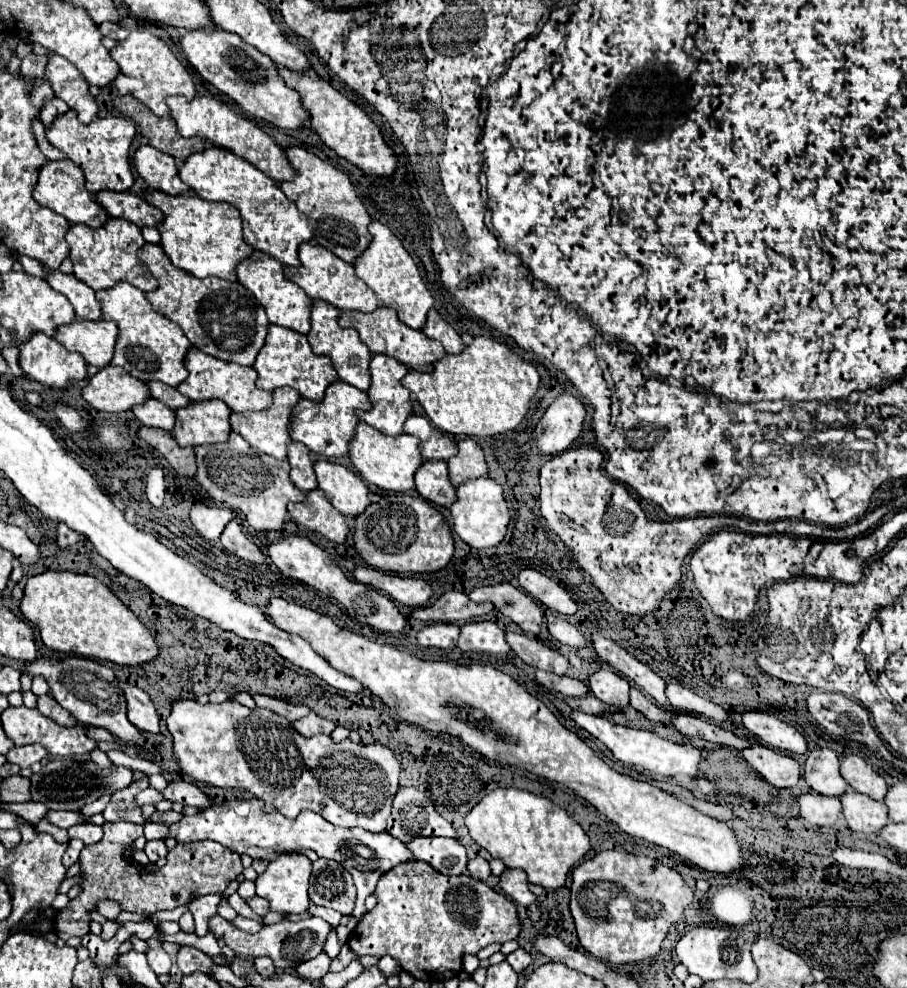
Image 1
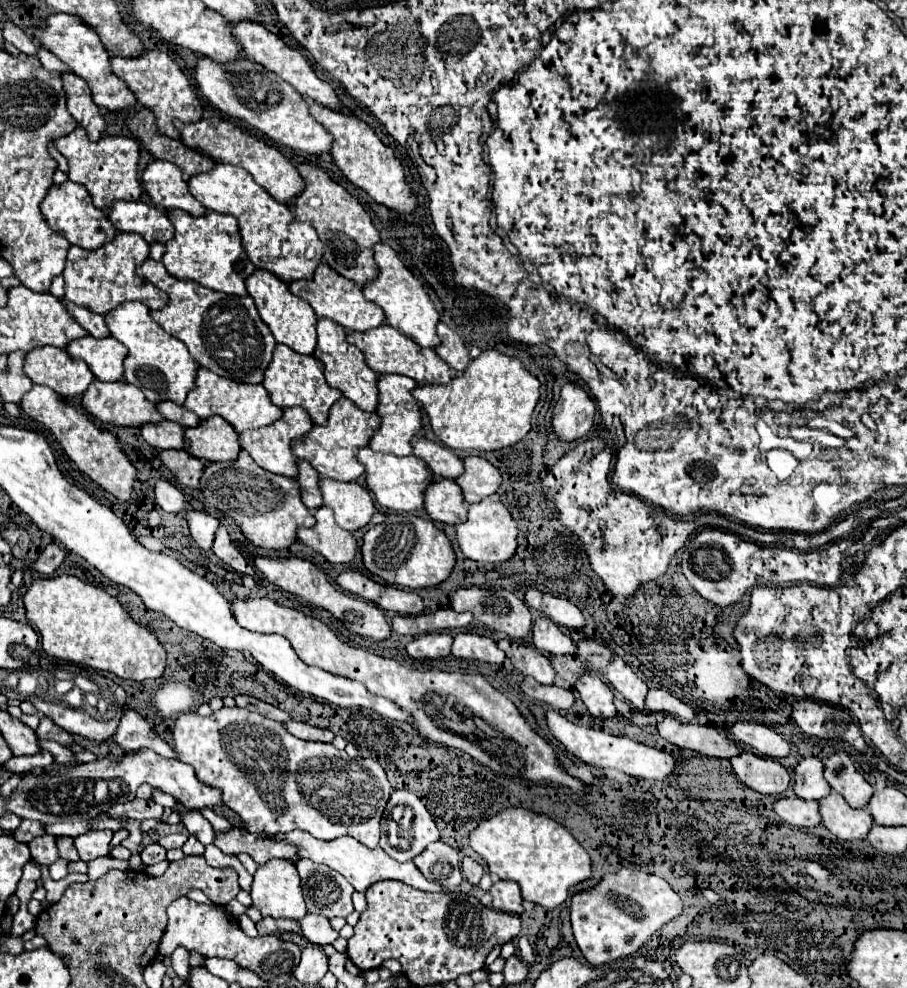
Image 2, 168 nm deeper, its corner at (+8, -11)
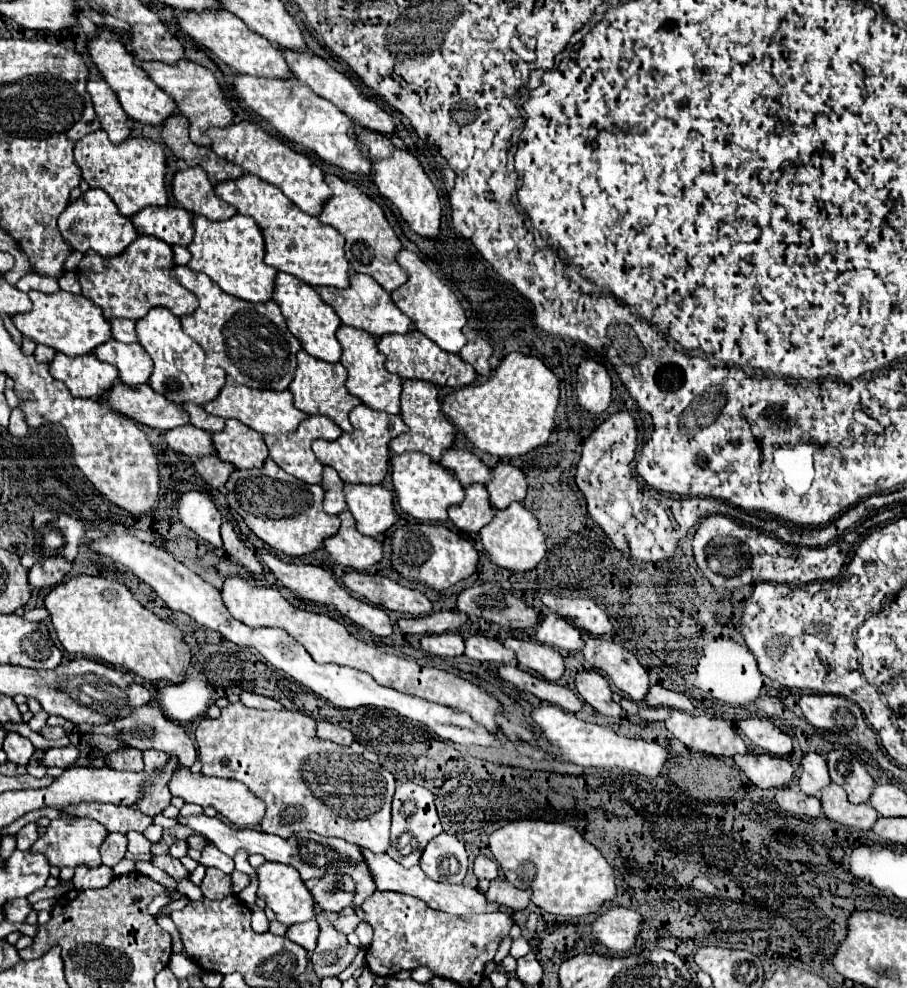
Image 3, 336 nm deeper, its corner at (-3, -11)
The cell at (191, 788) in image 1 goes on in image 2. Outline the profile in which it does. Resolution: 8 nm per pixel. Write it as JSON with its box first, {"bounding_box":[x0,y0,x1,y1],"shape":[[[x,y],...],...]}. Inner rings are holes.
{"bounding_box":[105,798,163,820],"shape":[[[135,798],[129,804],[117,804],[111,806],[109,810],[105,810],[105,814],[109,818],[129,818],[129,820],[145,820],[145,818],[155,818],[161,820],[163,816],[163,806],[151,802],[151,800],[139,800]]]}

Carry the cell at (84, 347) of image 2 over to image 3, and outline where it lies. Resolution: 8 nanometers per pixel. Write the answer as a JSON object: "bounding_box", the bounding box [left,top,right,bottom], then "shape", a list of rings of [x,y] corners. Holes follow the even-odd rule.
{"bounding_box":[92,338,152,386],"shape":[[[112,338],[104,344],[100,344],[96,350],[92,350],[92,354],[100,362],[112,364],[118,370],[120,382],[124,382],[124,384],[136,386],[136,384],[148,382],[148,378],[150,378],[152,358],[138,342],[122,344]]]}

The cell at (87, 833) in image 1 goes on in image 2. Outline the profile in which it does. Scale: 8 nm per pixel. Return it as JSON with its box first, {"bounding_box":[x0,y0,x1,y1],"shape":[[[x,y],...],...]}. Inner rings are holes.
{"bounding_box":[75,830,113,862],"shape":[[[97,830],[97,832],[85,832],[75,838],[75,848],[83,862],[91,862],[95,858],[109,854],[109,842],[113,838],[111,830]]]}

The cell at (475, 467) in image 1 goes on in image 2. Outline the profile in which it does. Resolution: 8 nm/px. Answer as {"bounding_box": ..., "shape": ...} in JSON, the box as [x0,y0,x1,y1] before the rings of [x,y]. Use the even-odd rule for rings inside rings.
{"bounding_box":[457,456,501,504],"shape":[[[471,456],[465,458],[465,472],[457,478],[457,482],[463,488],[465,500],[469,504],[475,504],[487,496],[493,496],[499,490],[501,472],[485,458]]]}

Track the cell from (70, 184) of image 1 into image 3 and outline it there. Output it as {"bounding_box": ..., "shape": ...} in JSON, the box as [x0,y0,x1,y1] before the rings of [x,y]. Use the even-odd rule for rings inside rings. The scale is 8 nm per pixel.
{"bounding_box":[58,188,138,258],"shape":[[[90,188],[84,198],[68,202],[66,210],[58,218],[58,228],[74,250],[78,252],[94,250],[100,256],[108,256],[108,258],[124,252],[124,248],[138,236],[130,218],[124,218],[118,212],[116,204],[110,200],[110,196],[100,188]]]}

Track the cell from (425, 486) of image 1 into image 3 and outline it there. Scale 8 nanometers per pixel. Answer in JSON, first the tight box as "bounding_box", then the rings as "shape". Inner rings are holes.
{"bounding_box":[450,484,494,532],"shape":[[[472,484],[464,488],[464,502],[450,506],[450,520],[464,532],[478,532],[494,518],[494,508],[488,502],[488,492],[482,484]]]}

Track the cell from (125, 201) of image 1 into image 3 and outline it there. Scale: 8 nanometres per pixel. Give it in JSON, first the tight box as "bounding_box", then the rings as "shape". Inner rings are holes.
{"bounding_box":[130,206,192,246],"shape":[[[150,206],[130,220],[138,234],[156,236],[170,246],[186,246],[192,240],[192,214],[180,206]]]}

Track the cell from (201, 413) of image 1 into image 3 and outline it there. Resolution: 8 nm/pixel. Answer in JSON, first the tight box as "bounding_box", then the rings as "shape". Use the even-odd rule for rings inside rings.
{"bounding_box":[212,420,268,468],"shape":[[[226,420],[224,430],[212,434],[216,454],[236,468],[262,468],[268,448],[262,434],[238,420]]]}

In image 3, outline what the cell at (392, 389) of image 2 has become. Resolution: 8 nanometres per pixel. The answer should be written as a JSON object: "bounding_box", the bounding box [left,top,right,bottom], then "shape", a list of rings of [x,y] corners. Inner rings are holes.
{"bounding_box":[390,380,454,460],"shape":[[[402,380],[402,396],[400,396],[400,416],[408,426],[406,434],[396,436],[390,442],[390,448],[396,454],[404,452],[422,452],[432,460],[440,460],[440,454],[452,446],[454,442],[454,426],[442,412],[442,404],[438,400],[438,388],[424,380]]]}

